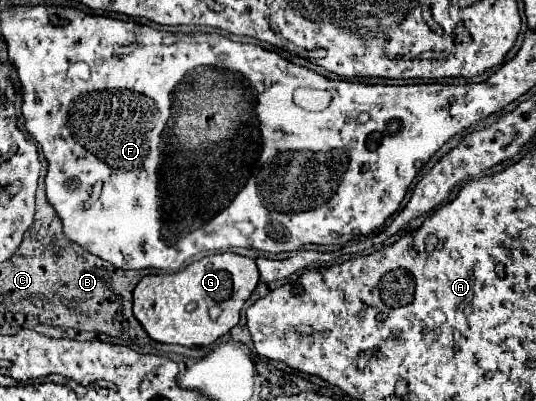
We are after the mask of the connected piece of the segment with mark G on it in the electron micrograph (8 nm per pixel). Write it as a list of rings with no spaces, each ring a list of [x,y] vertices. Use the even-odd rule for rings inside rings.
[[[216,253],[202,257],[200,261],[190,263],[182,271],[170,273],[170,275],[148,275],[142,277],[140,283],[134,289],[134,315],[144,327],[144,331],[160,343],[178,343],[186,347],[198,347],[198,345],[212,345],[218,337],[228,333],[232,327],[240,321],[240,309],[246,303],[246,299],[252,295],[260,281],[260,273],[256,267],[256,261],[250,257],[242,257],[236,253]],[[196,303],[194,311],[188,311],[186,305]]]

